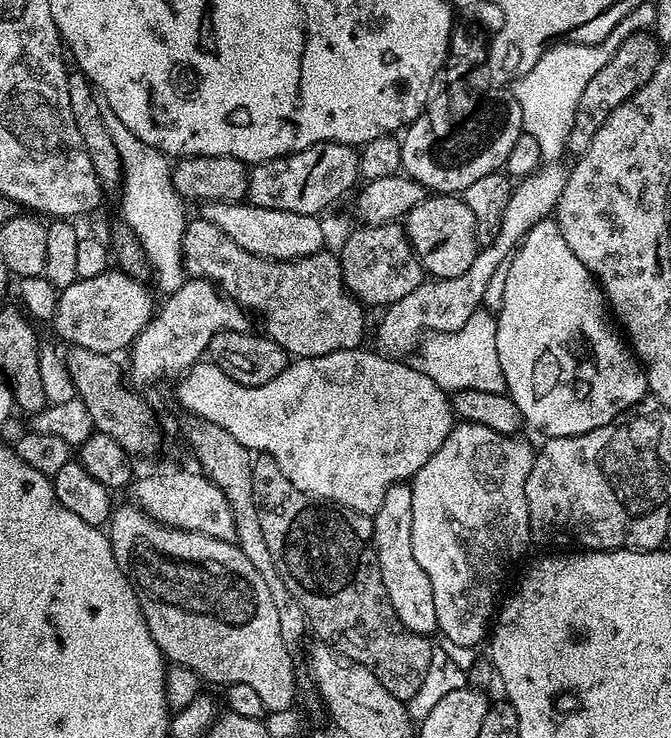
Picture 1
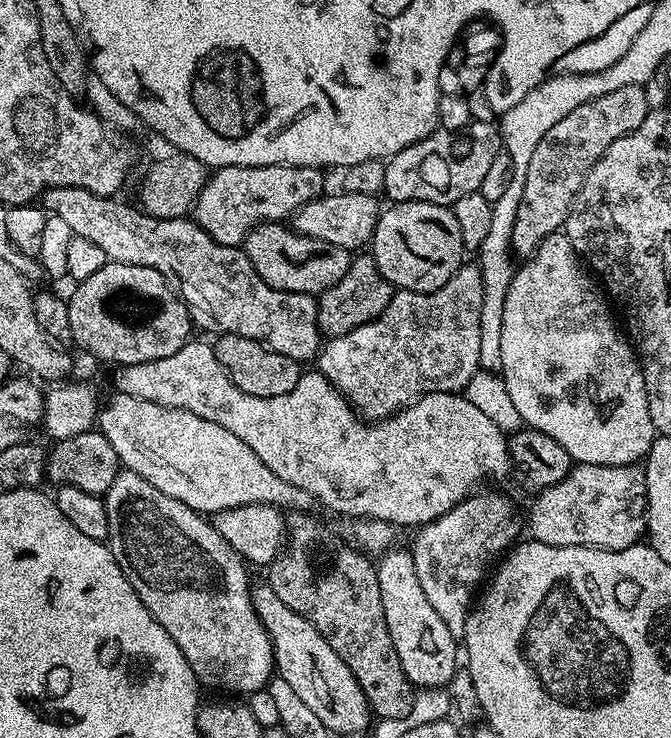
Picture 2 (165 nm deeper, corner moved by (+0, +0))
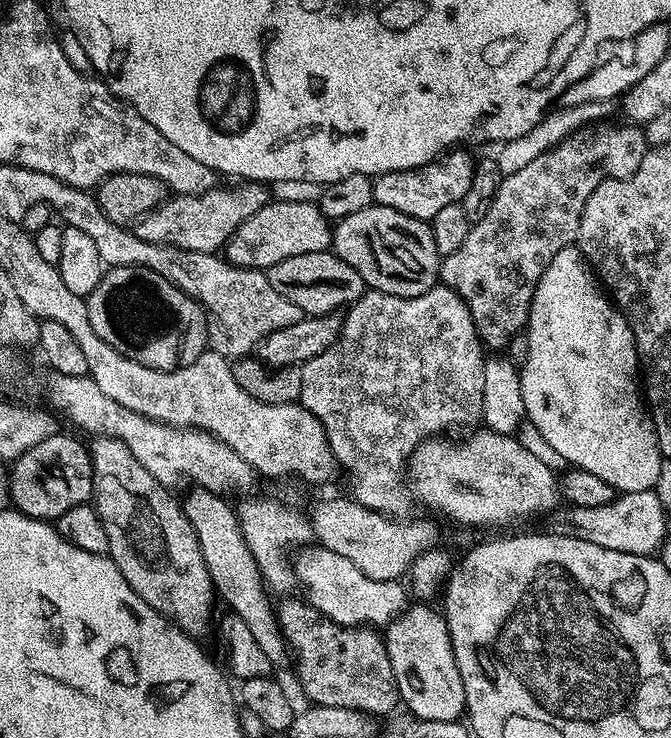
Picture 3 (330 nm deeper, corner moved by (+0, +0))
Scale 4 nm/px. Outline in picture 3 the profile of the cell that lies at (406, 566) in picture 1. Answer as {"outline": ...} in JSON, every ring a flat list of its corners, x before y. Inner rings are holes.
{"outline":[[413,603,387,625,383,638,403,707,408,707,416,720,460,720,466,712,466,690,462,686,462,674,458,674,450,630,443,615,427,603]]}

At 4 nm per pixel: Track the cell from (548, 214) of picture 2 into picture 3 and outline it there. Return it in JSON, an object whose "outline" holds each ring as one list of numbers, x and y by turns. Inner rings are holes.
{"outline":[[631,122,623,123,613,128,600,128,589,136,573,134,562,143,555,144,546,154,534,158,534,162,522,166,522,170,514,170,514,174,504,176,488,201,485,213,469,227,466,242,462,242,454,254,441,259,439,283,454,290,466,302,485,349,504,348,519,332,521,335,525,331,538,278,542,278,546,266,550,266,558,250,571,248,577,243,582,210,596,187,603,180,630,178,638,166,642,166,642,158,650,147,644,129]]}

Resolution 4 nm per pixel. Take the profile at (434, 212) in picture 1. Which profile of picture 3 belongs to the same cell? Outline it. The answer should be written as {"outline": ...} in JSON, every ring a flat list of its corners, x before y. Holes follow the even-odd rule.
{"outline":[[375,202,366,210,335,221,331,251,346,266,358,270,364,285,373,292,414,298,437,287,440,278,442,257,438,246,434,246,431,223]]}

